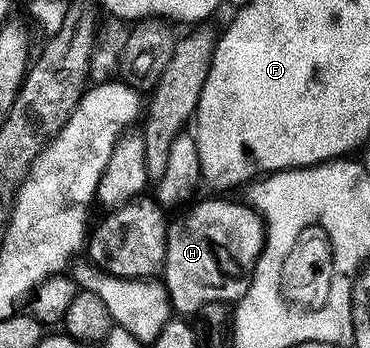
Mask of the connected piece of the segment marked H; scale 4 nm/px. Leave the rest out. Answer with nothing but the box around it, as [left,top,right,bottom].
[161,196,265,315]

